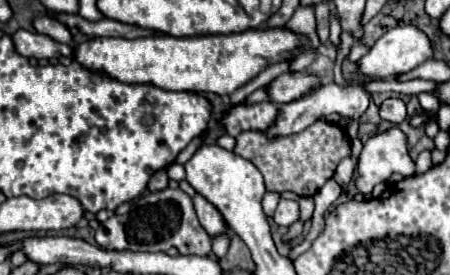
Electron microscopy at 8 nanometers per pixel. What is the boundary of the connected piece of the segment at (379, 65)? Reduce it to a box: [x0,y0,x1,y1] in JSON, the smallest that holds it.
[359,26,433,78]

